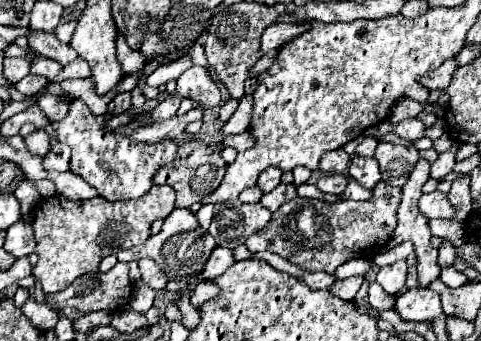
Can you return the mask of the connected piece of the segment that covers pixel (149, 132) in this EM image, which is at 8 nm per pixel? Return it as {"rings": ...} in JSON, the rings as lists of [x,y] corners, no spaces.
{"rings":[[[193,108],[189,110],[185,116],[173,116],[171,120],[163,120],[163,122],[155,122],[153,126],[143,126],[139,130],[133,130],[131,132],[131,138],[133,140],[139,140],[139,142],[159,142],[159,140],[165,140],[165,138],[171,138],[175,140],[189,122],[193,120],[201,120],[203,118],[203,108]]]}

